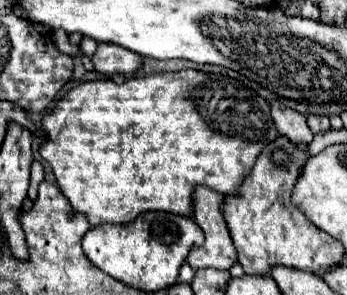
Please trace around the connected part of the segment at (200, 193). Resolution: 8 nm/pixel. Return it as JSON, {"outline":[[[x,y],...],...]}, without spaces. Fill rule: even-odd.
{"outline":[[[196,187],[192,195],[194,219],[204,231],[204,245],[194,247],[188,253],[188,265],[192,269],[212,267],[212,269],[230,269],[236,263],[236,251],[226,227],[226,221],[220,213],[224,195],[208,189]]]}

